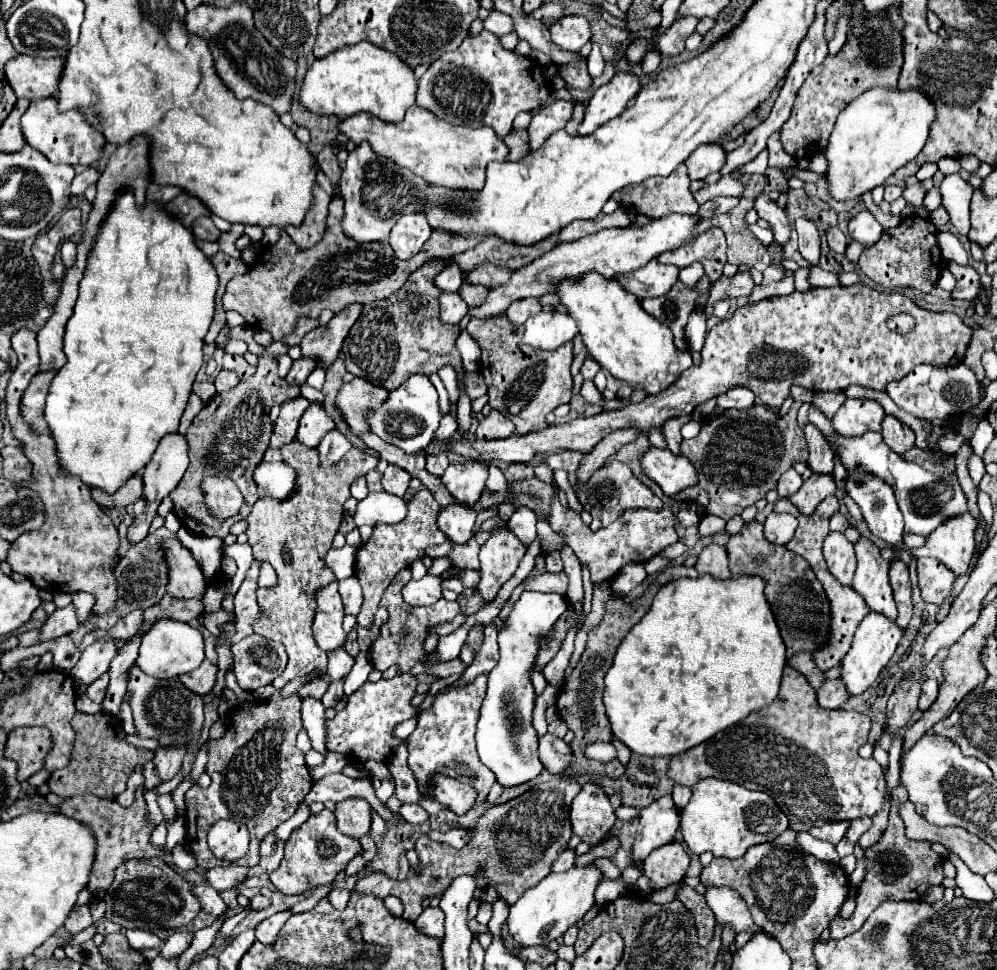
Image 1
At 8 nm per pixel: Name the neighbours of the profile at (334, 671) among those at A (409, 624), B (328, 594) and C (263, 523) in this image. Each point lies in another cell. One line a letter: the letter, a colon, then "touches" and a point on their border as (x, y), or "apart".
A: apart
B: touches (334, 650)
C: touches (327, 662)

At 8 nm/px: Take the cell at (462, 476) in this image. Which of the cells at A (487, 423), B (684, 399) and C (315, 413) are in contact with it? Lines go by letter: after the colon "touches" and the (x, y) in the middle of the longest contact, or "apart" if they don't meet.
A: apart
B: touches (477, 461)
C: apart

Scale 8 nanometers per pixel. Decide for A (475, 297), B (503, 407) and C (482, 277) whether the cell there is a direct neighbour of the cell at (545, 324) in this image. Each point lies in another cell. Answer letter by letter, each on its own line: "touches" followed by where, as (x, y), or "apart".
A: apart
B: touches (540, 347)
C: apart

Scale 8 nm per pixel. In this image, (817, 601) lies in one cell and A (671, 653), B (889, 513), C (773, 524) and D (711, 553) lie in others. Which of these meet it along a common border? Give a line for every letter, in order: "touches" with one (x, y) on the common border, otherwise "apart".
A: touches (768, 606)
B: apart
C: touches (767, 540)
D: touches (728, 561)

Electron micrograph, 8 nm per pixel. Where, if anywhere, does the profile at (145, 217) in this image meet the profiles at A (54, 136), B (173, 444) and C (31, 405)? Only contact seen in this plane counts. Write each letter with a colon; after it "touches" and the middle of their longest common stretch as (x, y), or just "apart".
A: apart
B: touches (155, 450)
C: touches (44, 403)

